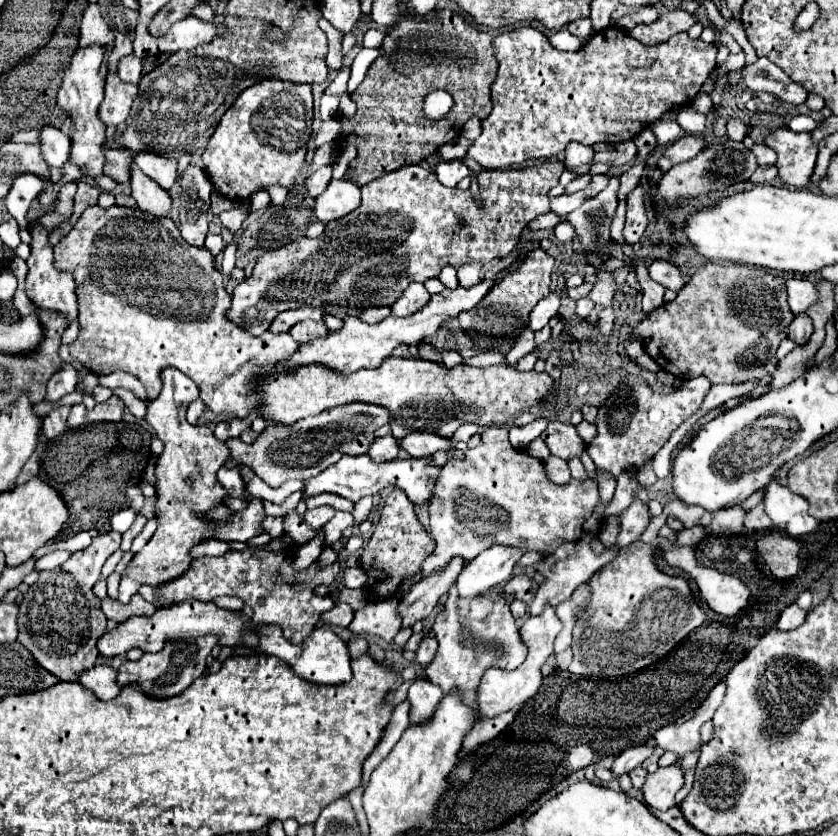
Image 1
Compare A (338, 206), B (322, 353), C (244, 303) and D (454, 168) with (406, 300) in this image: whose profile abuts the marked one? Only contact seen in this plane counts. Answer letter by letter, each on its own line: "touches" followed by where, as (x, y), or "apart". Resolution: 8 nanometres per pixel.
A: apart
B: touches (414, 312)
C: touches (405, 289)
D: apart

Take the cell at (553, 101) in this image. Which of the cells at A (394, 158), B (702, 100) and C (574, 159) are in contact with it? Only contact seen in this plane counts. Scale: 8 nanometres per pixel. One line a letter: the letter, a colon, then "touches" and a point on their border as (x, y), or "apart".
A: touches (494, 79)
B: touches (694, 97)
C: touches (577, 141)

